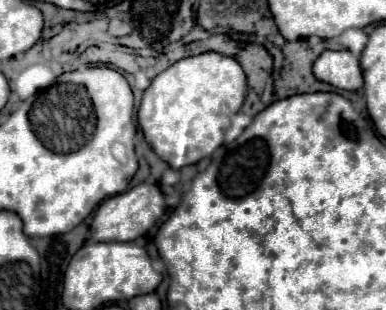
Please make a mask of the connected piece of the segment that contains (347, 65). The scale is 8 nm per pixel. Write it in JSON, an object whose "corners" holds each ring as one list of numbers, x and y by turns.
{"corners":[[343,49,343,51,323,51,313,63,313,75,319,81,325,81,337,89,357,91,363,87,363,75,359,67,359,59]]}

